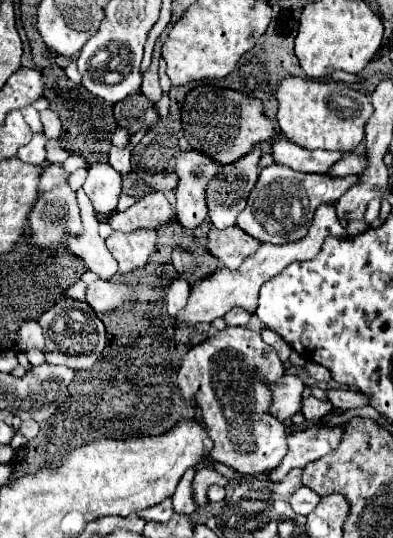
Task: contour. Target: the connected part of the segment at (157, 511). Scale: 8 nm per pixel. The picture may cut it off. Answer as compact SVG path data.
M166 498L164 502L156 504L156 506L150 506L146 510L140 510L138 516L144 518L146 522L168 522L172 518L174 510L172 510L172 500Z

